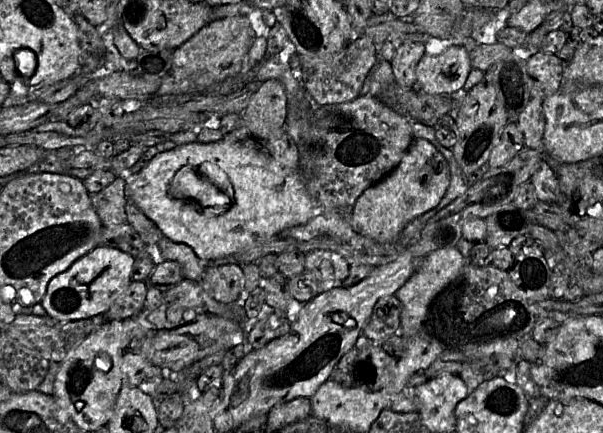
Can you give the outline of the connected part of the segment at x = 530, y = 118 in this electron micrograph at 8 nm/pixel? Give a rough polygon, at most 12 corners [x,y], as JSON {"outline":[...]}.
{"outline":[[531,98],[517,120],[525,148],[542,150],[543,100]]}

